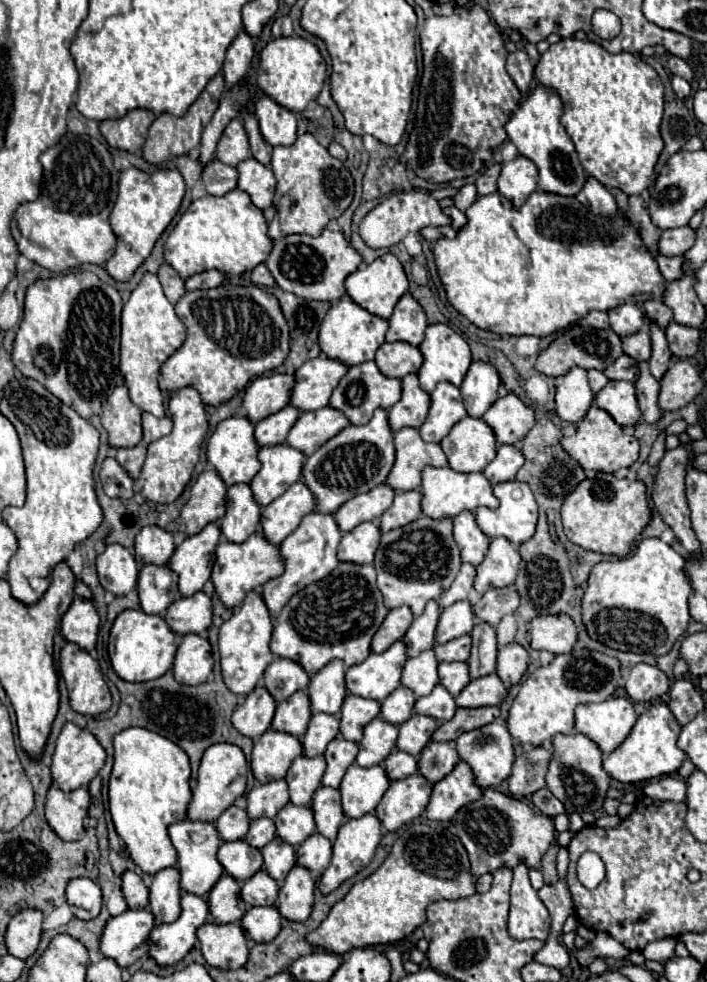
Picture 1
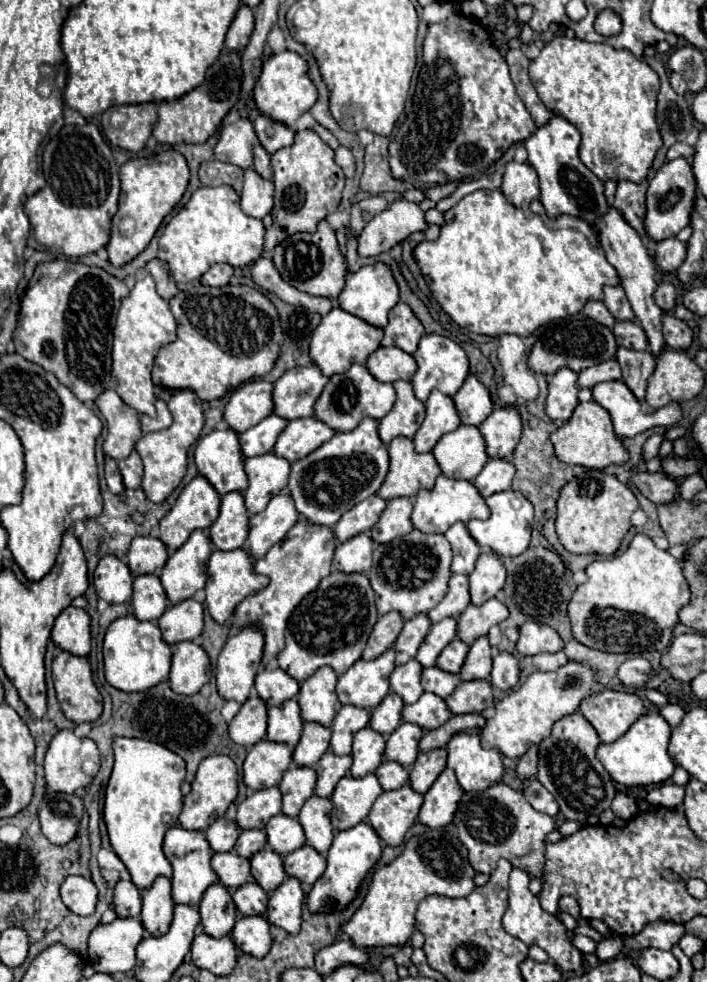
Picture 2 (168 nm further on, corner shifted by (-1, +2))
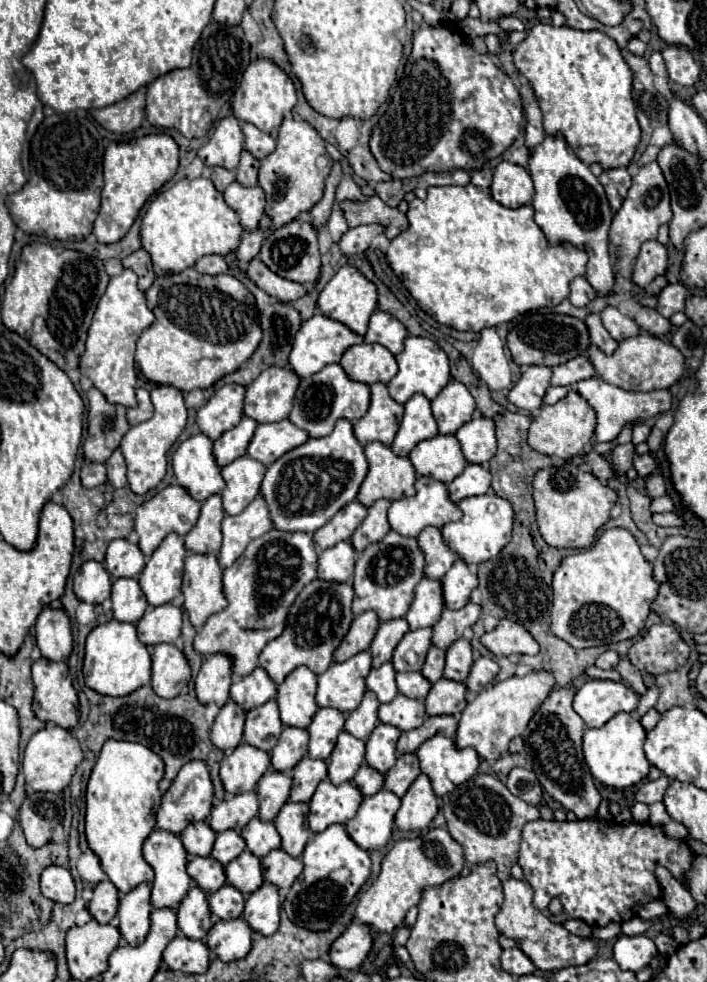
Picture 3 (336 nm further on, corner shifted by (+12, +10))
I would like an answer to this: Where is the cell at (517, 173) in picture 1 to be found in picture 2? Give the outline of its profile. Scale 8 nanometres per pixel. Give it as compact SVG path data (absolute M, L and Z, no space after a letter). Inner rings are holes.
M511 160L505 166L501 192L505 194L507 202L517 208L527 208L531 200L539 198L539 180L535 168L531 164L519 164Z

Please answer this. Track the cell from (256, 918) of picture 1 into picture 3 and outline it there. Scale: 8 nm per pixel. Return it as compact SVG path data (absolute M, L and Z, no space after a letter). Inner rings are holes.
M242 918L228 922L218 920L206 934L204 942L220 960L234 962L234 960L242 960L242 956L250 952L252 930Z

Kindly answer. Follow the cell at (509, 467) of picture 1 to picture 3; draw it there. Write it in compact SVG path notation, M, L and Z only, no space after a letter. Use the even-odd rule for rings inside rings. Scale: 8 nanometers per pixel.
M468 464L464 468L464 472L448 484L448 492L450 492L450 500L458 502L462 498L470 498L470 496L482 496L490 492L490 472L484 466L478 464Z

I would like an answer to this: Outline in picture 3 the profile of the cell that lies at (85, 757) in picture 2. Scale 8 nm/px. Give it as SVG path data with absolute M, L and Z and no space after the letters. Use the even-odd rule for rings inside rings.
M46 726L30 738L30 742L24 750L22 772L26 776L26 786L34 792L54 792L54 794L62 792L68 786L68 782L70 782L76 766L82 762L82 758L84 756L82 756L80 744L68 730L64 730L60 726Z

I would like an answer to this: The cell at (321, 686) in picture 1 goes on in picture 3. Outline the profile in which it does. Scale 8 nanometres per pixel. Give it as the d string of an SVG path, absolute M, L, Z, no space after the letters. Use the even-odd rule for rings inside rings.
M296 668L286 676L286 680L278 686L276 702L280 708L280 720L286 726L308 728L312 716L318 710L314 700L316 692L316 674L308 668Z

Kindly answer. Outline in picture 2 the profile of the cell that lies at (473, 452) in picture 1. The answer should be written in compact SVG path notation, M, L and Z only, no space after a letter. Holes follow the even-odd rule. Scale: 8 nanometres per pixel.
M461 424L455 432L445 434L433 448L433 456L449 478L473 480L489 460L483 434L477 426Z

